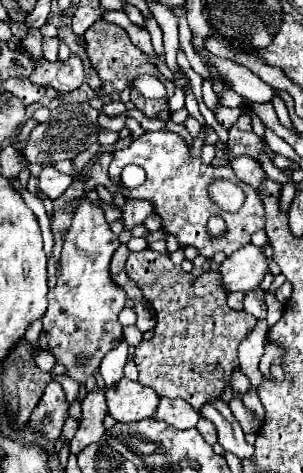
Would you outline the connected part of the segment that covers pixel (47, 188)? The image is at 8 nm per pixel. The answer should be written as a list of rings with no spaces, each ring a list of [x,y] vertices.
[[[44,167],[40,173],[40,183],[38,187],[50,197],[50,199],[58,199],[70,185],[72,185],[74,177],[72,175],[64,175],[54,167]]]

